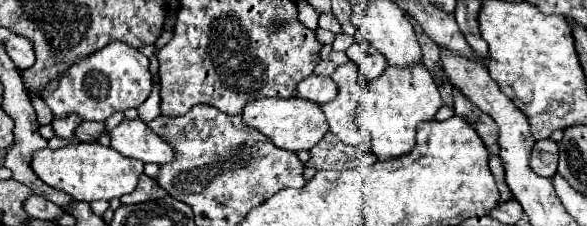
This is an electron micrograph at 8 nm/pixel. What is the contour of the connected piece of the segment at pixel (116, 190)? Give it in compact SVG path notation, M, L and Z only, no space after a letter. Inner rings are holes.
M77 143L63 149L41 149L31 155L31 169L49 187L63 191L73 197L73 201L111 201L113 197L123 197L137 187L139 175L143 173L143 163L123 157L111 147L99 143Z

